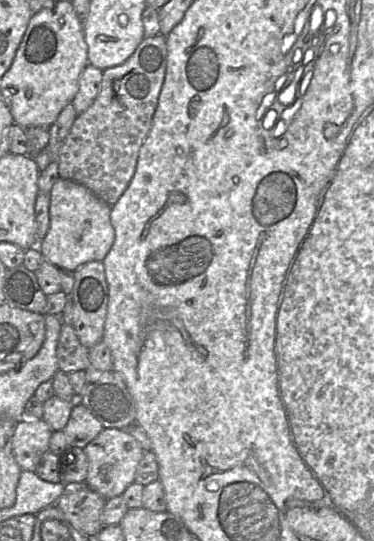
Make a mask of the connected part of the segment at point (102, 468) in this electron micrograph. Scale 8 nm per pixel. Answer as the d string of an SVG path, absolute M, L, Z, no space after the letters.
M104 428L83 451L88 460L85 482L106 499L121 496L135 481L137 466L144 455L139 442L126 431L117 428Z

